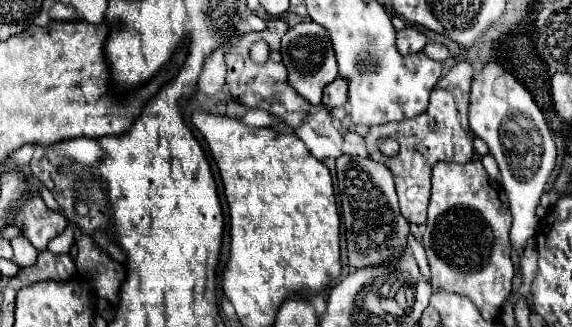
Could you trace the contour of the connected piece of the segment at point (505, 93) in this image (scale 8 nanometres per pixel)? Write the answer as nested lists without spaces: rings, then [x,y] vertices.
[[[488,63],[474,77],[468,119],[474,135],[486,141],[486,145],[490,147],[490,155],[500,167],[502,187],[506,191],[508,205],[514,217],[510,241],[518,251],[522,251],[526,241],[536,233],[536,205],[556,165],[556,143],[552,131],[532,95],[514,75],[504,71],[498,63]]]

